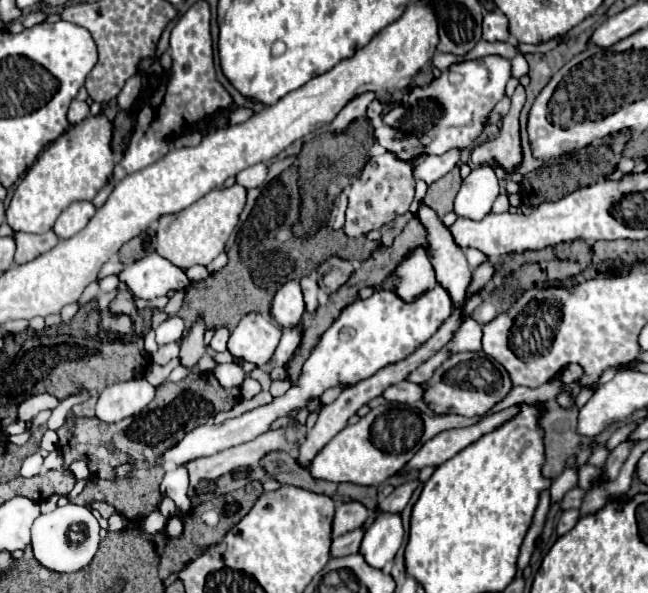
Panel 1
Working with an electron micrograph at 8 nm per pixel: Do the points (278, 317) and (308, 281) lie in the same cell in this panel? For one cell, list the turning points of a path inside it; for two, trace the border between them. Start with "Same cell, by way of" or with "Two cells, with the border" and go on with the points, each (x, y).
Two cells, with the border (297, 280), (302, 288), (307, 314)

